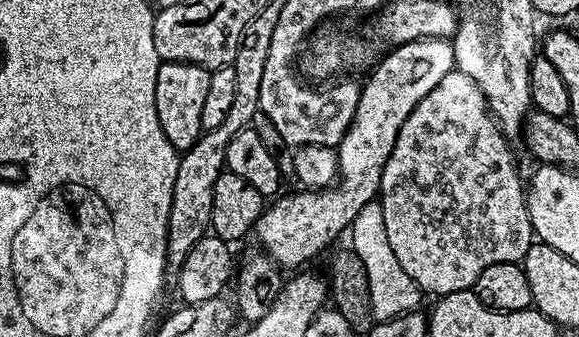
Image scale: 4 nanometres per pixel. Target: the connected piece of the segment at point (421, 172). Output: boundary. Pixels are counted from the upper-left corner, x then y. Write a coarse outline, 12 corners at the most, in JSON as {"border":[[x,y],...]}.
{"border":[[456,68],[412,108],[380,201],[427,295],[535,241],[509,145]]}

